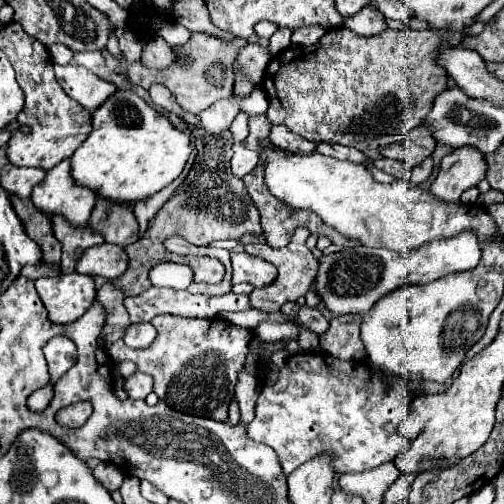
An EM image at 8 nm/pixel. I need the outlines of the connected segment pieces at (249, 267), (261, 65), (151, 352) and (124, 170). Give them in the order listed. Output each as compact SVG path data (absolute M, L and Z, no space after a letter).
M232 250L230 260L232 260L232 284L250 282L252 286L260 288L268 286L276 278L276 268L270 262L250 256L246 252Z
M252 42L242 52L238 52L238 56L236 56L236 62L240 64L238 74L240 76L248 76L254 86L260 86L262 76L264 76L266 66L268 66L270 60L272 60L270 48Z
M156 316L152 324L158 330L158 336L150 348L134 350L120 340L106 350L116 362L132 360L140 372L150 374L154 378L154 392L170 408L226 422L228 404L234 398L236 376L244 366L248 342L254 338L252 330L238 328L220 318Z
M116 90L94 110L92 132L70 158L72 178L96 190L102 198L134 204L174 182L182 174L190 152L190 136L186 132L178 130L132 90Z

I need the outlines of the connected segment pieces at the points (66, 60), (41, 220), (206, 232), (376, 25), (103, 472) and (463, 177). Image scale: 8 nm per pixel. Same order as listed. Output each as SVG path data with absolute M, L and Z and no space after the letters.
M52 44L50 48L50 58L54 64L70 64L72 62L72 50L68 50L68 46L64 44Z
M10 196L10 202L20 216L28 236L42 246L42 260L44 262L60 262L60 242L56 242L56 236L52 234L52 220L48 214L40 214L36 208L32 208L30 200Z
M194 130L194 142L196 142L198 154L184 184L156 214L146 234L134 244L126 246L126 252L130 256L128 270L114 280L116 286L124 290L126 296L136 296L150 288L148 270L154 264L168 260L168 256L172 256L164 248L164 240L170 236L182 236L196 246L206 246L212 240L226 240L226 238L244 236L244 234L262 236L260 214L252 198L246 194L242 180L230 176L230 158L232 158L232 146L234 146L232 132L224 130L220 134L208 134L204 130Z
M372 4L372 6L362 8L352 18L348 18L344 28L350 28L360 36L374 36L374 34L380 34L386 28L386 18L382 16L380 8L376 4Z
M100 462L96 468L94 468L94 476L96 480L108 490L108 492L114 492L120 488L122 480L124 480L124 474L110 462Z
M460 146L460 150L452 150L442 158L430 192L446 202L456 202L466 188L472 188L486 178L486 168L488 164L480 150Z

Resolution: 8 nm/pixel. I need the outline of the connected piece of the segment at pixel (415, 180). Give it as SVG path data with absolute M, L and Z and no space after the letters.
M426 158L424 162L420 162L418 166L412 168L410 182L412 182L412 184L420 184L420 182L424 182L424 180L432 174L432 170L434 170L434 162L432 162L432 158Z

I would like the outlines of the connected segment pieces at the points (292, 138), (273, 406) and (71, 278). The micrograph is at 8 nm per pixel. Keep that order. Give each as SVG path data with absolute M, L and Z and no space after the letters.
M274 126L272 134L270 134L270 140L272 140L272 144L276 144L280 148L286 148L290 152L296 152L296 154L316 152L316 146L312 146L312 142L306 142L304 138L288 132L284 126Z
M324 352L296 354L288 358L284 368L280 368L276 384L262 388L256 402L256 416L246 430L252 440L270 446L278 454L278 460L286 474L324 450L336 454L334 470L338 474L354 474L394 460L396 454L406 446L406 440L398 436L396 426L408 416L408 404L408 388L406 380L402 378L374 370L364 362L338 360Z
M78 272L56 278L38 278L36 290L48 310L48 318L56 324L78 320L96 298L94 278Z

